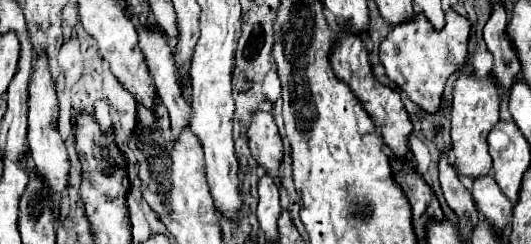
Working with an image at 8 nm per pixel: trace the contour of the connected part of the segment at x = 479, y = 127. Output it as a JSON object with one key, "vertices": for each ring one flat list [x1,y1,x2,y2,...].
{"vertices":[[475,74,459,76,453,88,453,124,451,124,451,140,455,154,455,168,459,176,467,176,471,180,479,176,487,176,491,172,491,156,487,150,487,134,499,122,499,104,501,92,497,92,497,84,489,80,479,80]]}

